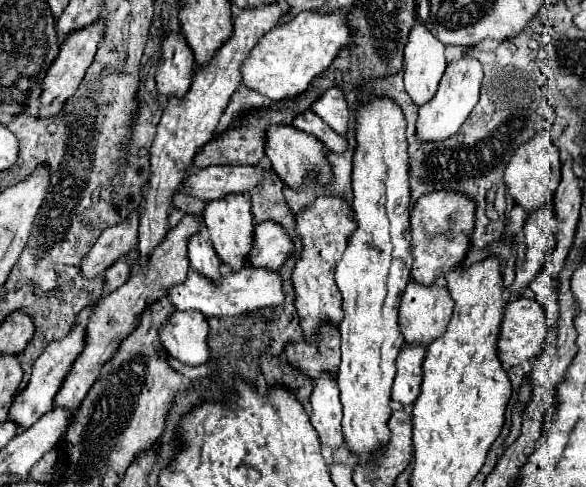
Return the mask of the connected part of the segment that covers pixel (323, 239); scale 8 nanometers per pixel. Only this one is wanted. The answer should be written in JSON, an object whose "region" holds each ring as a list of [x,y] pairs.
{"region":[[[317,197],[311,205],[295,215],[295,231],[303,243],[303,251],[295,261],[291,281],[295,287],[295,309],[301,319],[301,329],[309,341],[317,335],[317,325],[321,325],[321,321],[329,319],[333,325],[339,325],[343,319],[341,293],[335,285],[333,271],[335,263],[345,251],[349,235],[353,229],[357,229],[357,225],[347,215],[349,211],[351,207],[341,197]]]}

